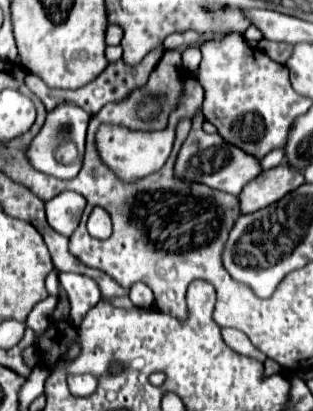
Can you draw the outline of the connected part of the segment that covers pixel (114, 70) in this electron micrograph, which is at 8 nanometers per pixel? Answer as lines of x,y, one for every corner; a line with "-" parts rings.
156,49
156,51
152,51
152,53
146,55
146,57
142,59
142,63
138,63
136,67
126,65
121,58
116,61
116,63
110,63
106,69
94,81
88,83
86,87
76,89
76,91
68,91
68,89
50,89
42,79
38,79
36,75
30,75
30,73
26,75
24,83
26,83
26,87
28,87
28,89
30,89
30,91
32,91
32,93
44,103
44,107
46,107
48,113
50,113
56,105
60,105
60,103
74,103
74,105
82,107
86,113
96,115
106,103
110,103
110,101
120,101
120,99
124,99
130,91
144,87
144,85
146,85
146,79
148,79
150,73
152,73
152,69
158,65
162,53
164,53
164,49

